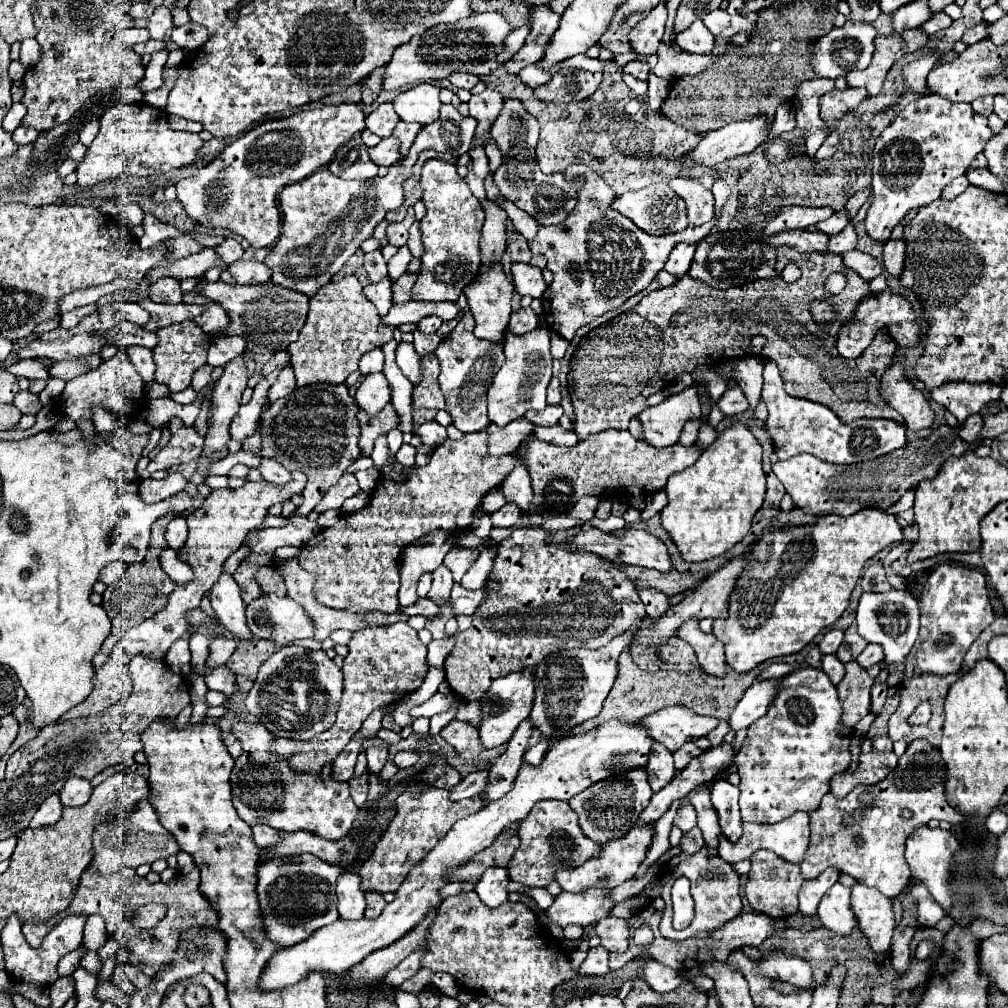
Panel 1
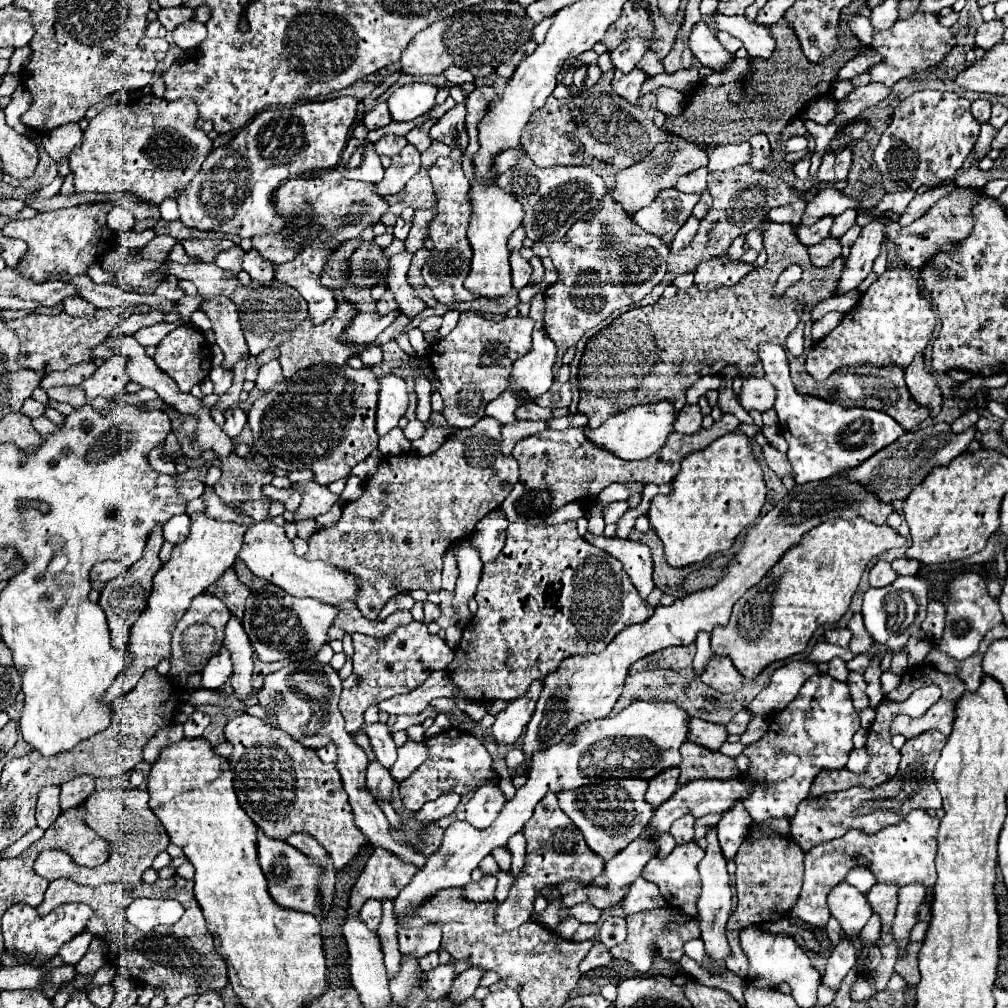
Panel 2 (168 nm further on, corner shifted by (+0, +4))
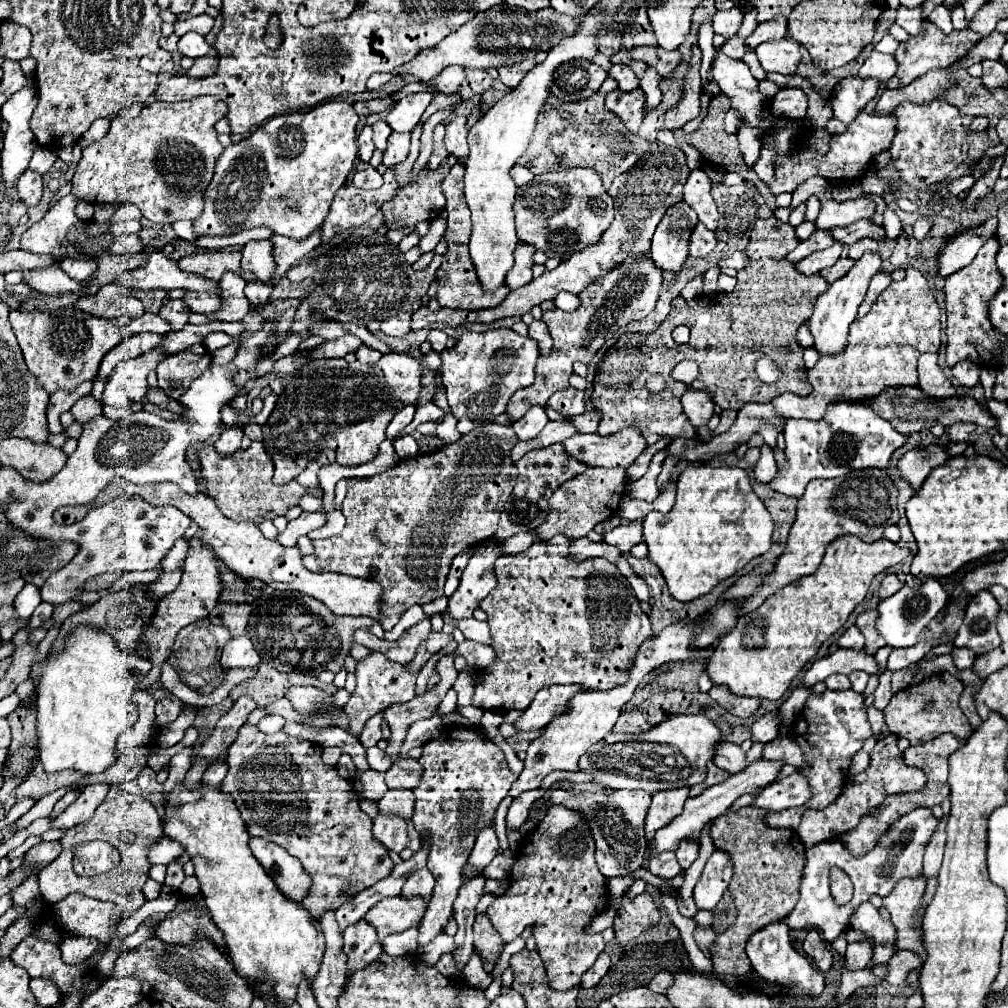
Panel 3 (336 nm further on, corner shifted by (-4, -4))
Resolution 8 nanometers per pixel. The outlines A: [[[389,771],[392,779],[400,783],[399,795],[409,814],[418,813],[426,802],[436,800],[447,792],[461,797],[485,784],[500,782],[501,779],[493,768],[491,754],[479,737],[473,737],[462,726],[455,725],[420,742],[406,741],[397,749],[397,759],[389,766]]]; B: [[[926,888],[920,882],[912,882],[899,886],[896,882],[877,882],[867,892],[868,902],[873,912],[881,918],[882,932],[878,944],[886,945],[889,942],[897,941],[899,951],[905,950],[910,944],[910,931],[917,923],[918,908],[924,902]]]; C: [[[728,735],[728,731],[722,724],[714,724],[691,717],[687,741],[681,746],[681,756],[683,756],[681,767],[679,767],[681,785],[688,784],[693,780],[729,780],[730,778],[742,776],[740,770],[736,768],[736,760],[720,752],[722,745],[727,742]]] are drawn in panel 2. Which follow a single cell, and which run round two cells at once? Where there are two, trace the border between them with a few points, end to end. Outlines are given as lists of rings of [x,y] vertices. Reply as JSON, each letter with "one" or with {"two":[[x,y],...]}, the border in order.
{"A":{"two":[[423,740],[426,747],[425,760],[400,783]]},"B":{"two":[[901,886],[897,893],[897,906],[891,924],[893,940]]},"C":{"two":[[687,741],[703,745],[711,751],[719,751]]}}

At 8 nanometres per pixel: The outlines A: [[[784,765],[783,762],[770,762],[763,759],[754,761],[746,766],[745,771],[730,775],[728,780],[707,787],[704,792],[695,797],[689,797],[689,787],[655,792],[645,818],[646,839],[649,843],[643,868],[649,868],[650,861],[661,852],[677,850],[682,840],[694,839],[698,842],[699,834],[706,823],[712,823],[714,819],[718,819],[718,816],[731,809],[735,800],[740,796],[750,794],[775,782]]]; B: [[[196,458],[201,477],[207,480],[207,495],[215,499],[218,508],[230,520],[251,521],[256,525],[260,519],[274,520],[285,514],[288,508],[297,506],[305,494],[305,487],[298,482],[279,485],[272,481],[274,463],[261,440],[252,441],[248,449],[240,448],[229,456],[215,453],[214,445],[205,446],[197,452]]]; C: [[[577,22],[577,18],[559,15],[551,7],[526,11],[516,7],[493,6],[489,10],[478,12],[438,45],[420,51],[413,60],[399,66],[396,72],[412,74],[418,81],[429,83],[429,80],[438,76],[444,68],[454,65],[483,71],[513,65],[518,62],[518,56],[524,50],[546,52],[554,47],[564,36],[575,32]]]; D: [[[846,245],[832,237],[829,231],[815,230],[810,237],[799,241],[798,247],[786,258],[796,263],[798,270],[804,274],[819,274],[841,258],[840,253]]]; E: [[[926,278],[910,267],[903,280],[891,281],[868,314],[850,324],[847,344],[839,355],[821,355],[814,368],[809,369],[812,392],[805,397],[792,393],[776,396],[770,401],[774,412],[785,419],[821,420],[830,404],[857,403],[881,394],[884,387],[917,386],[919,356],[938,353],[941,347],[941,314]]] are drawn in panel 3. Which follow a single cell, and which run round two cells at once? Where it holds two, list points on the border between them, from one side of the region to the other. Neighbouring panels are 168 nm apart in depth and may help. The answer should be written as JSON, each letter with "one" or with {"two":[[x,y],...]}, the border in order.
{"A":{"two":[[689,797],[684,802],[678,815],[660,828],[649,841]]},"B":"one","C":"one","D":{"two":[[834,238],[827,247],[805,255],[796,263]]},"E":"one"}

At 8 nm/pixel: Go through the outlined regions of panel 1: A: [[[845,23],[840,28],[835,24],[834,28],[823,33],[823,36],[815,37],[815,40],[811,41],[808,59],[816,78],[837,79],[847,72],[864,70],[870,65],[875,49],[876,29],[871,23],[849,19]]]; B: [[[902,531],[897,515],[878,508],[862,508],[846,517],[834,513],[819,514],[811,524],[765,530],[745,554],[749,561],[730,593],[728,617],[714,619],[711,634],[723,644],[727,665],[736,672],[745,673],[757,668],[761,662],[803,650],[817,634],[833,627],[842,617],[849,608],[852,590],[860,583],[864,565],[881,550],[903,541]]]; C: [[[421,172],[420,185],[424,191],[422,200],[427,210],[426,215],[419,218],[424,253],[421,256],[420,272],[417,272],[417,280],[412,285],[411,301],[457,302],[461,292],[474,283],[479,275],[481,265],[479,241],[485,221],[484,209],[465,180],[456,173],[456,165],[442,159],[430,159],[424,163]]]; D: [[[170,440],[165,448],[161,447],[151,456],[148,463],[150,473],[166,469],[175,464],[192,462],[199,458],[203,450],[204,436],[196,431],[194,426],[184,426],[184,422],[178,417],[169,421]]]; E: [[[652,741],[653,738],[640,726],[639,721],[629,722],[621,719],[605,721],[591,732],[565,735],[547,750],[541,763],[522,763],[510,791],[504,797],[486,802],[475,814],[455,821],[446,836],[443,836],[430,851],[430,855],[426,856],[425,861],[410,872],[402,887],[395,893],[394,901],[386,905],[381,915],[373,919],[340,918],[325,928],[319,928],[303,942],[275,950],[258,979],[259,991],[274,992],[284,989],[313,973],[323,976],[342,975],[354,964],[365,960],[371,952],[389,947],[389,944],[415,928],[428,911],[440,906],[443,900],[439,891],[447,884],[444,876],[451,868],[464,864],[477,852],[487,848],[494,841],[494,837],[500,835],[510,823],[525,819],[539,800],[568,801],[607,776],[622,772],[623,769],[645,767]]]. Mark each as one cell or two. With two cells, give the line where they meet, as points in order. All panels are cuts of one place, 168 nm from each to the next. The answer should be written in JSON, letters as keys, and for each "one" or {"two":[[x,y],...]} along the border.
{"A":"one","B":"one","C":"one","D":"one","E":"one"}

